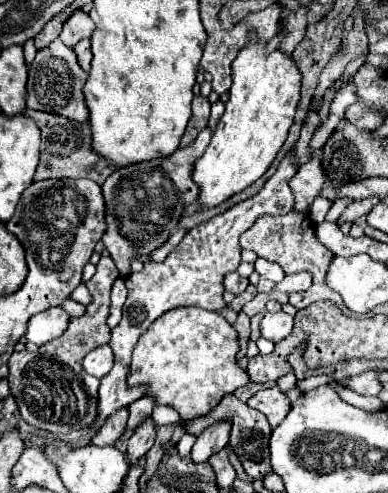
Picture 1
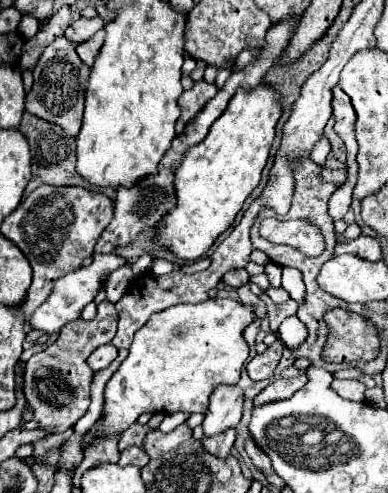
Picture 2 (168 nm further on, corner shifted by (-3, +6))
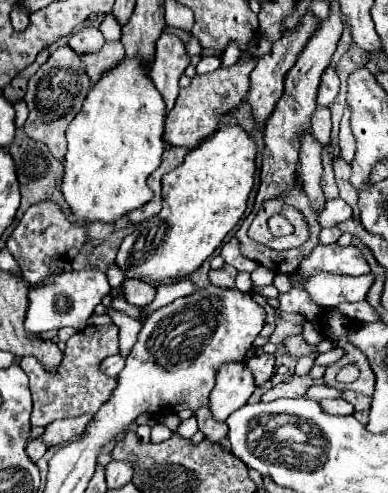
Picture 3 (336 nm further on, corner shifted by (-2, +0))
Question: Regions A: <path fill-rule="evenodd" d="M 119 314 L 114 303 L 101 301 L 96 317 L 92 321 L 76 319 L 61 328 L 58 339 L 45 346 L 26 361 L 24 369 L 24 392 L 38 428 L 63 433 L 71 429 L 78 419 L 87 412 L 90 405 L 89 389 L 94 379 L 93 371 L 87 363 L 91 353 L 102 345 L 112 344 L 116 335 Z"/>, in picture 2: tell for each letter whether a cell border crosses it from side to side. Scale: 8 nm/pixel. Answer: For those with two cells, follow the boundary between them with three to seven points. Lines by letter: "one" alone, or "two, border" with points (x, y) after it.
A: one

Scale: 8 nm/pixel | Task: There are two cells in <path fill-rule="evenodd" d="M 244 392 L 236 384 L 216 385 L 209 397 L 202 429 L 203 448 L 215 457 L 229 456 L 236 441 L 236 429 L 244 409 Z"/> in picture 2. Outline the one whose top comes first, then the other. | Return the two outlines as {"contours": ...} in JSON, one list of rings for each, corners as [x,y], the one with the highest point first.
{"contours":[[[[236,384],[216,385],[209,397],[202,429],[204,437],[212,437],[235,428],[244,409],[244,392]]],[[[226,429],[223,433],[218,435],[213,435],[212,437],[204,437],[201,440],[203,444],[203,448],[207,450],[207,452],[211,453],[211,455],[215,455],[215,457],[225,458],[229,456],[231,449],[236,441],[236,429]]]]}

